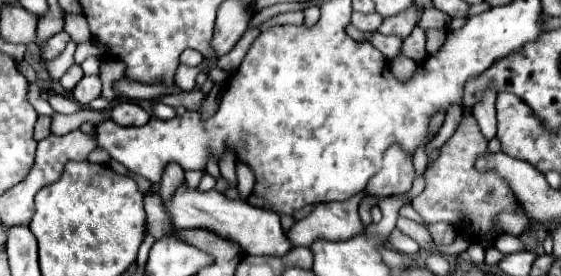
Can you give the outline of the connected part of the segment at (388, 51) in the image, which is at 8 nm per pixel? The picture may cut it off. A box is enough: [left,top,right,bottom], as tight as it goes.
[370,33,404,59]

